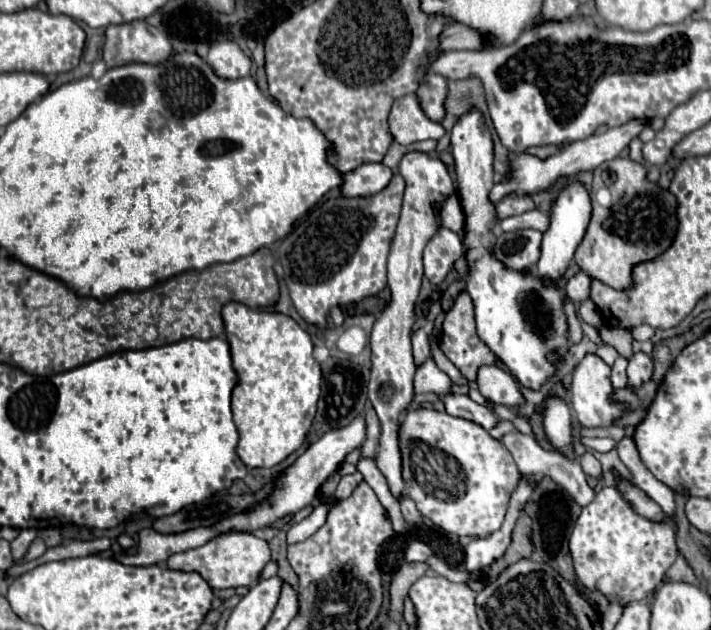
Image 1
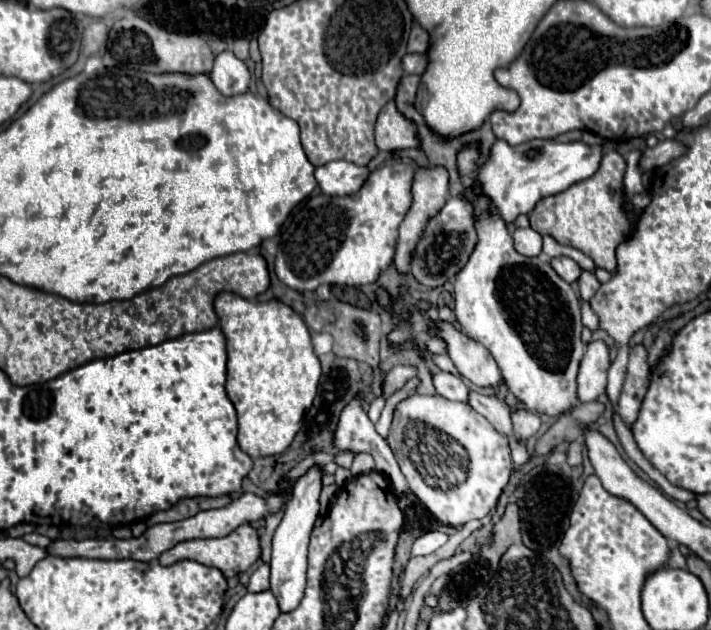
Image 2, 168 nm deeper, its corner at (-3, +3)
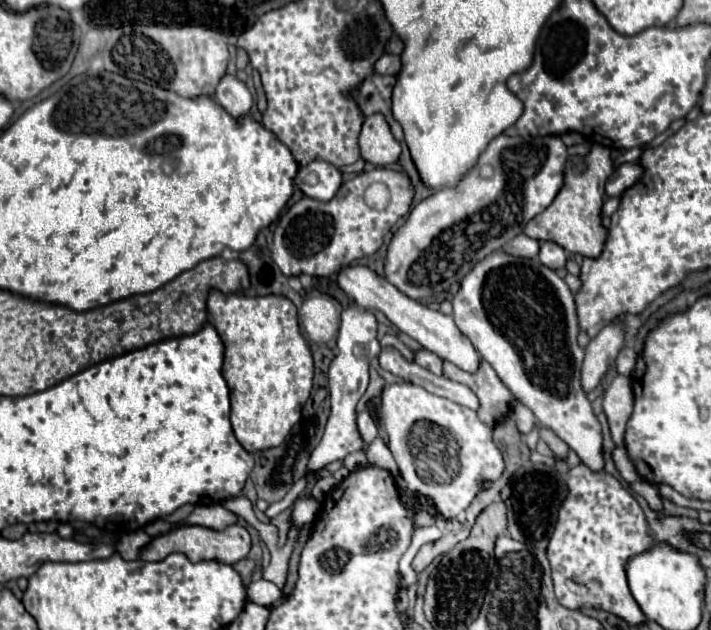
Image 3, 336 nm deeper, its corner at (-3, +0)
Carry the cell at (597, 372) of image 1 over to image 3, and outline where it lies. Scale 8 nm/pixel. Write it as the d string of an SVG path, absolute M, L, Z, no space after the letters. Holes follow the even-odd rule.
M614 323L604 327L594 339L590 339L590 343L586 345L586 357L582 363L582 389L584 389L584 393L590 393L600 385L608 367L618 357L622 343L624 343L622 327L618 327Z

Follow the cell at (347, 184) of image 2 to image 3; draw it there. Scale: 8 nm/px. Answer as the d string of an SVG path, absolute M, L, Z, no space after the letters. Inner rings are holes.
M314 161L306 167L300 167L296 175L296 185L312 199L318 201L330 201L338 193L338 187L342 187L344 179L338 167L326 161Z

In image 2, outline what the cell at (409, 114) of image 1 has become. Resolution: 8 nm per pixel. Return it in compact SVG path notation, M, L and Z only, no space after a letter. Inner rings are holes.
M392 100L378 114L378 120L374 124L374 138L378 150L386 152L408 150L418 146L416 126L396 110Z

